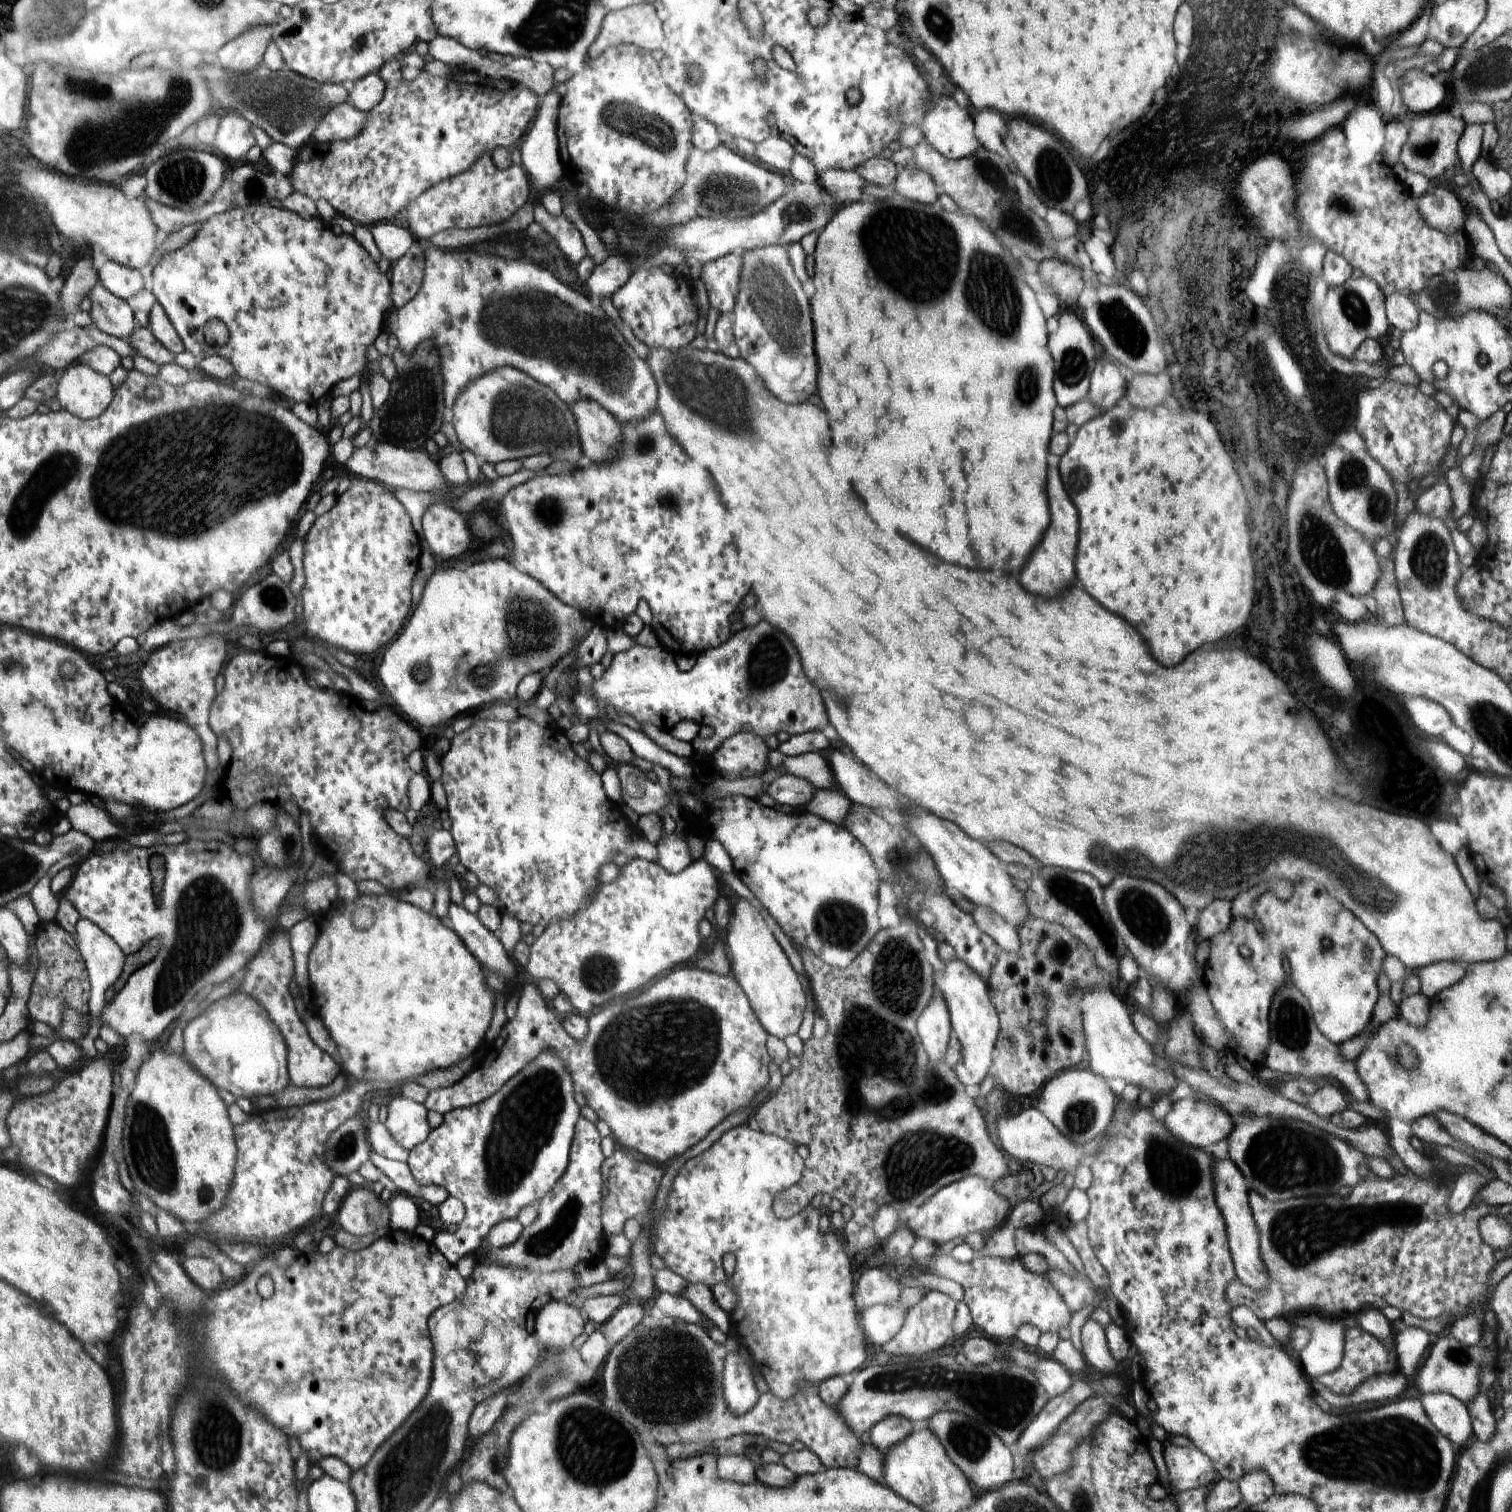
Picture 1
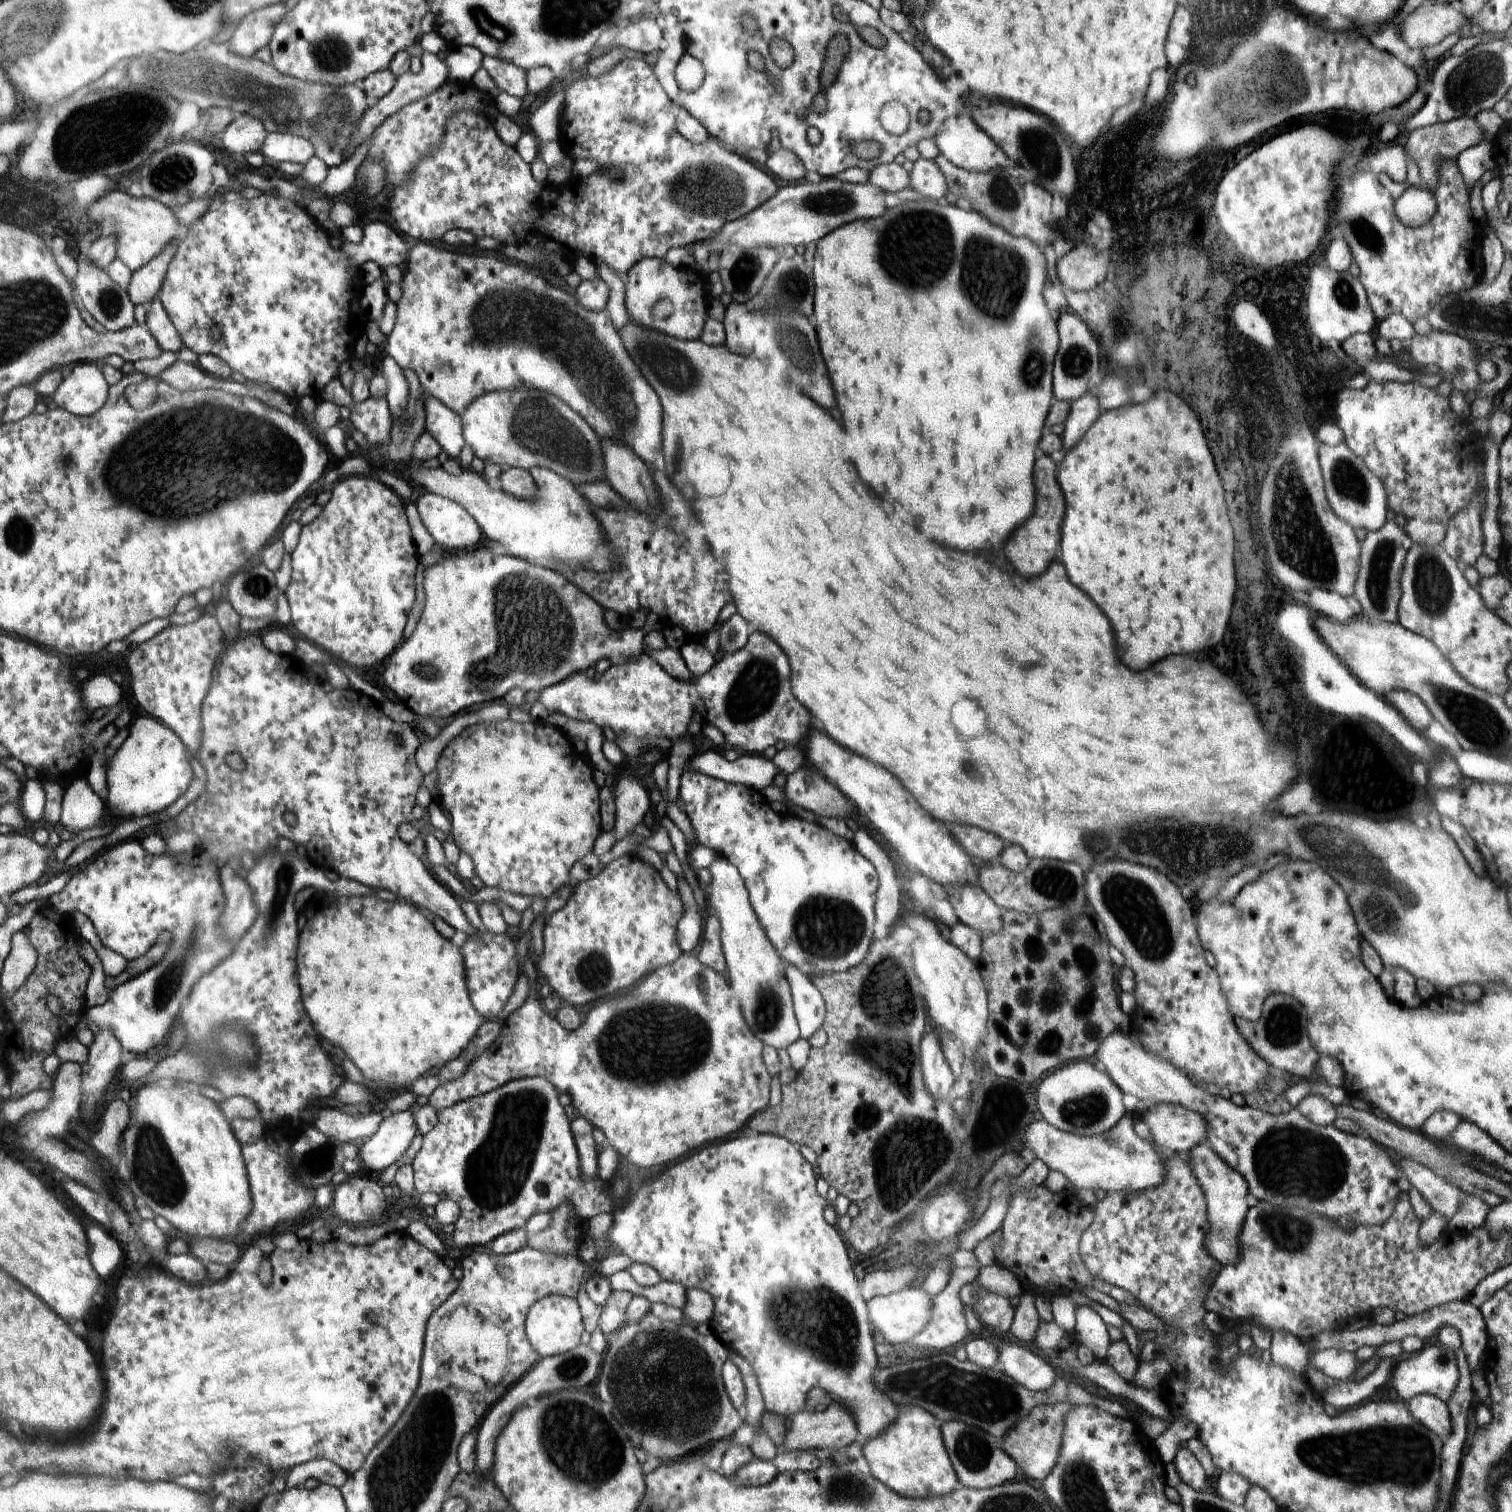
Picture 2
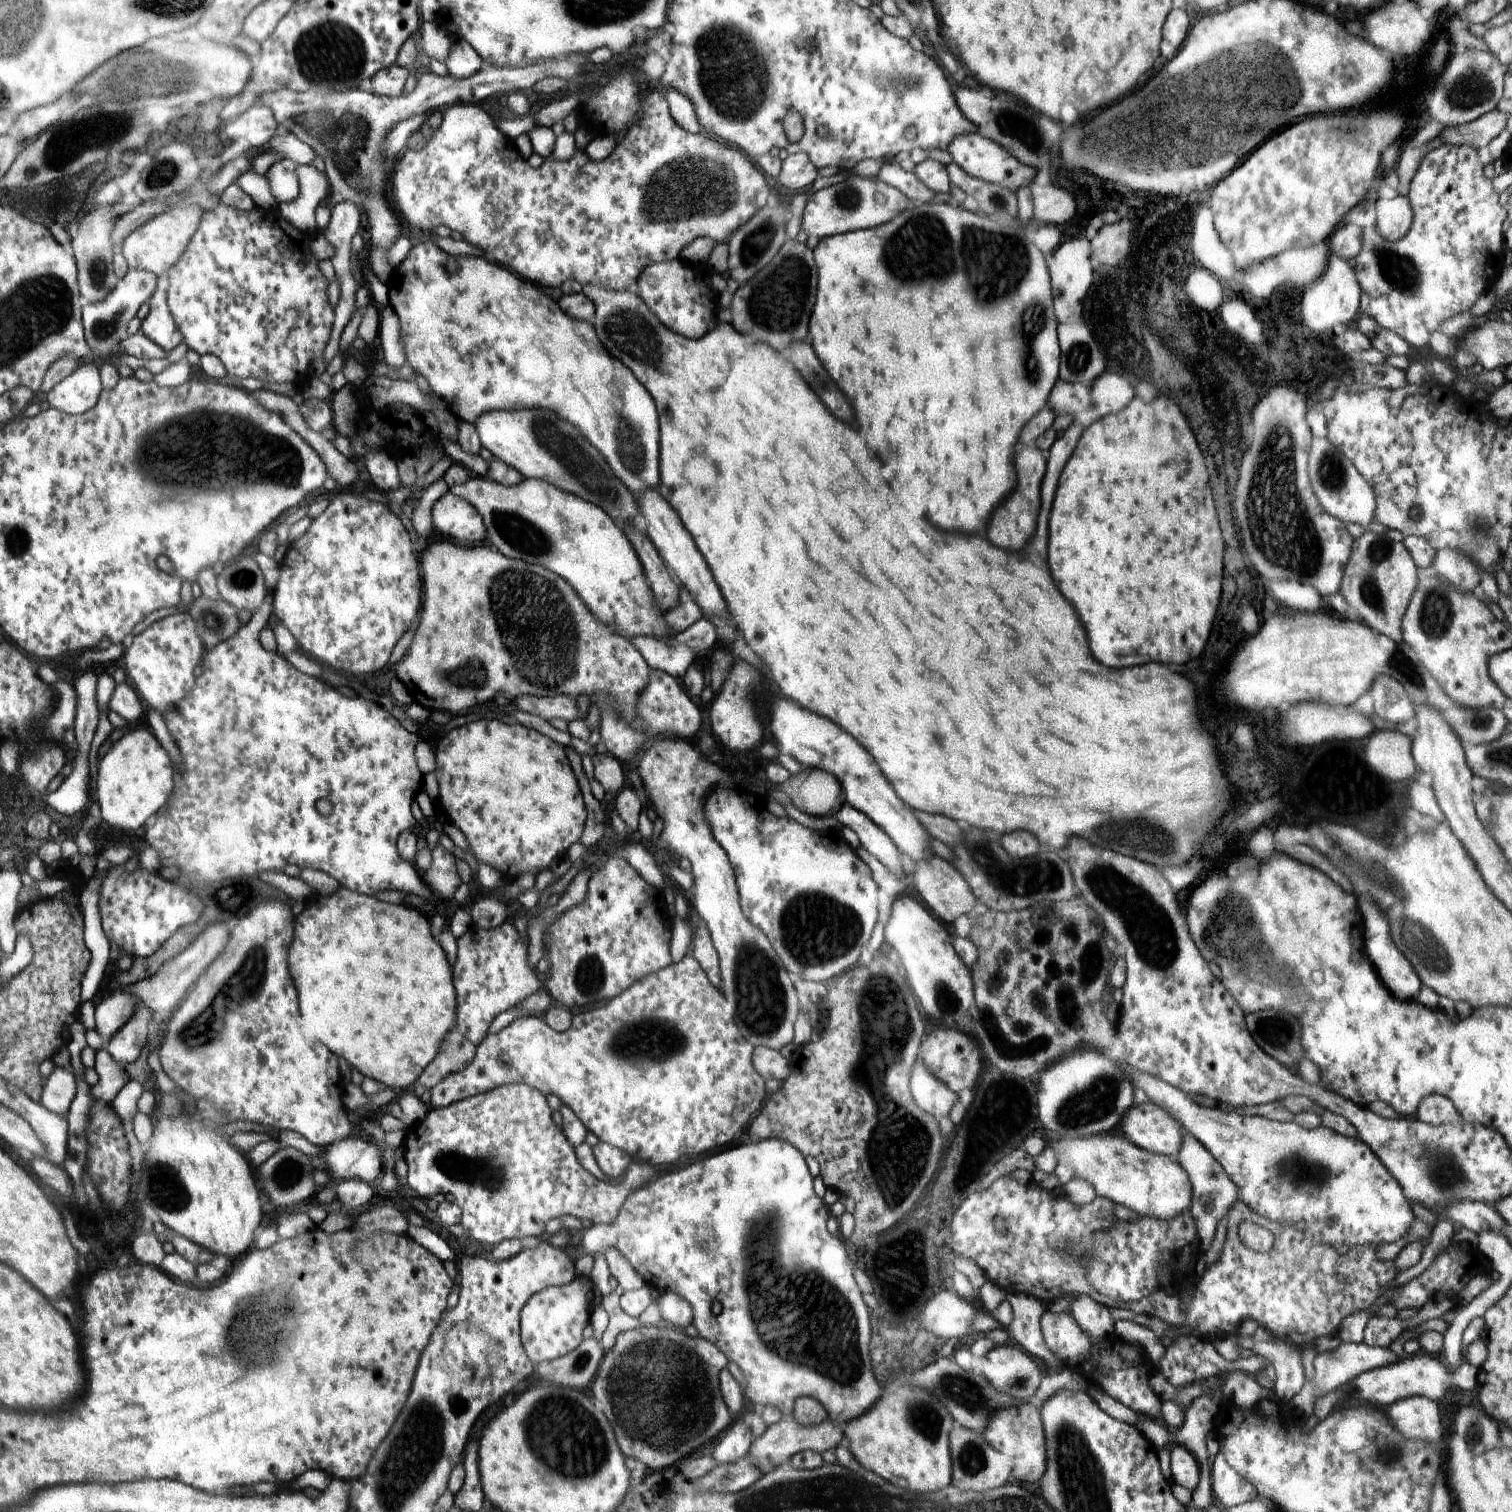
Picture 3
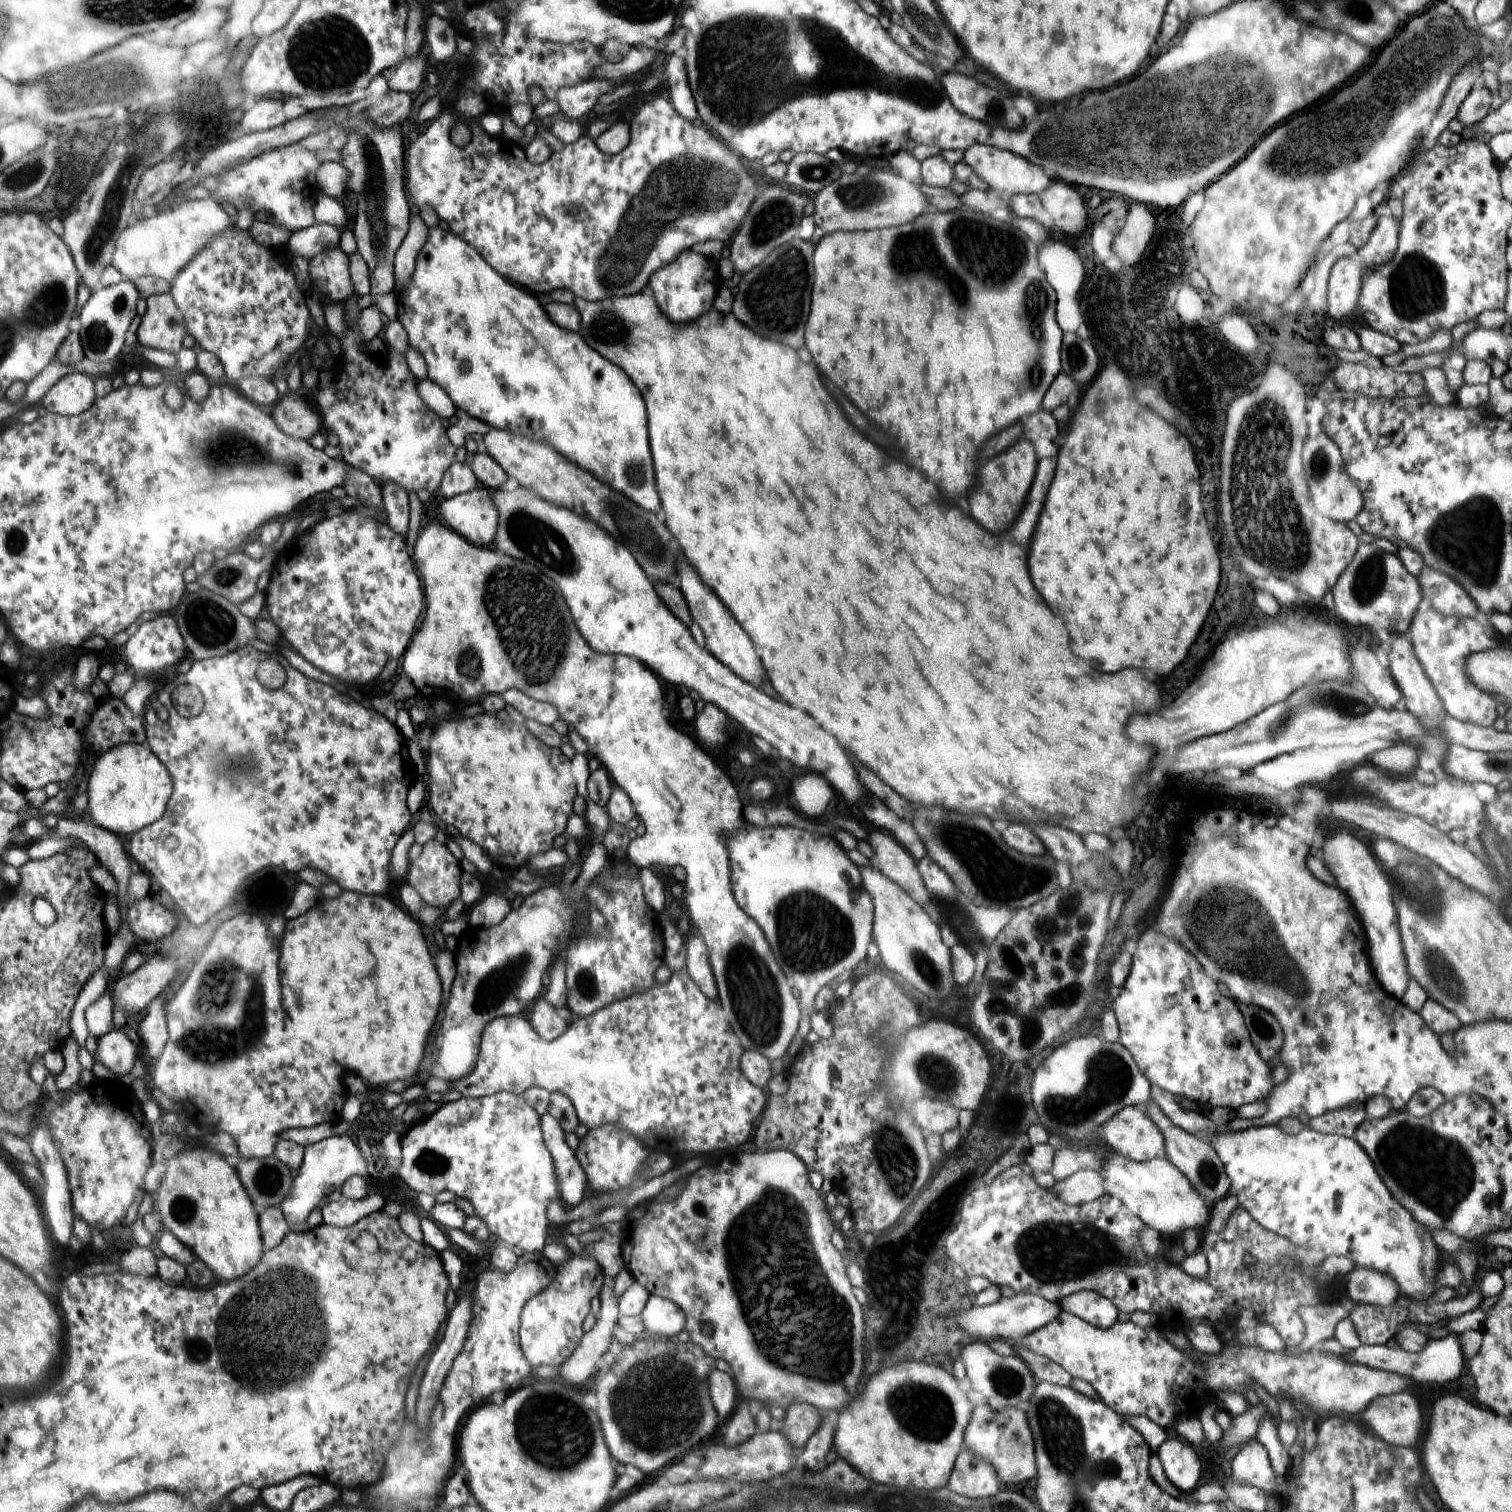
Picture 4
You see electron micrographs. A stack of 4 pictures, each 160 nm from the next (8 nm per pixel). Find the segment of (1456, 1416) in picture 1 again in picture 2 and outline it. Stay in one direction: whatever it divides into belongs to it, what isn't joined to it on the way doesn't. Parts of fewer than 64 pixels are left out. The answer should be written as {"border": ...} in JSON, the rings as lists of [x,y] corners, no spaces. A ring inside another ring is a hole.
{"border":[[[1418,1395],[1407,1402],[1409,1413],[1441,1440],[1451,1433],[1451,1418],[1447,1402],[1434,1395]]]}

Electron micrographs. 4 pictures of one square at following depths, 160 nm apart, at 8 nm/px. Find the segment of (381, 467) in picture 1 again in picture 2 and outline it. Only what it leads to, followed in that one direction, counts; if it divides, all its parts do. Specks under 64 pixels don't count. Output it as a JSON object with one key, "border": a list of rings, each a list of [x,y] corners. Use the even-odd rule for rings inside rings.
{"border":[[[414,461],[408,469],[411,469],[411,472],[406,480],[415,481],[428,493],[451,498],[459,503],[483,527],[486,536],[494,542],[508,546],[513,557],[538,560],[538,564],[542,566],[552,566],[552,562],[572,558],[576,566],[598,574],[614,573],[623,565],[621,556],[607,537],[603,524],[588,508],[586,500],[578,494],[574,486],[570,488],[570,481],[554,471],[537,467],[531,469],[531,478],[535,481],[537,493],[535,497],[518,498],[502,489],[490,487],[486,478],[472,468],[451,475],[442,467],[424,470]]]}

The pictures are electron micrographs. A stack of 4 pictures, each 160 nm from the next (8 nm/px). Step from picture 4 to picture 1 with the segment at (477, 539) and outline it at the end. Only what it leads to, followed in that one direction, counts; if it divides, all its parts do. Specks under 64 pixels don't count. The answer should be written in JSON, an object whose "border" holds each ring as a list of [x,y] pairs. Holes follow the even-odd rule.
{"border":[[[436,501],[426,508],[422,517],[421,527],[423,529],[419,533],[424,534],[428,548],[437,560],[441,562],[456,560],[456,556],[460,556],[462,552],[468,550],[468,544],[472,540],[468,524],[462,518],[462,513],[452,510],[450,505],[444,506],[444,504],[440,504],[440,501]]]}

